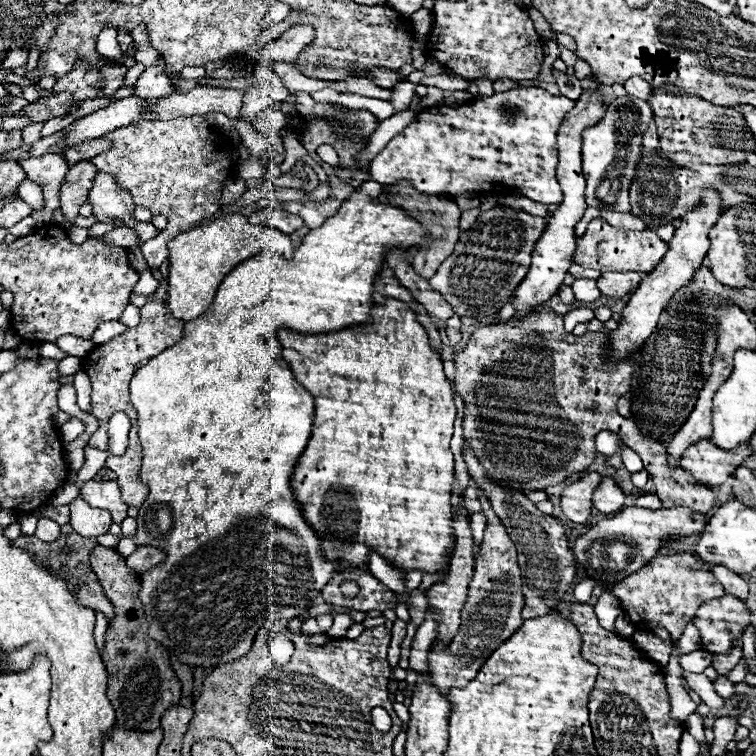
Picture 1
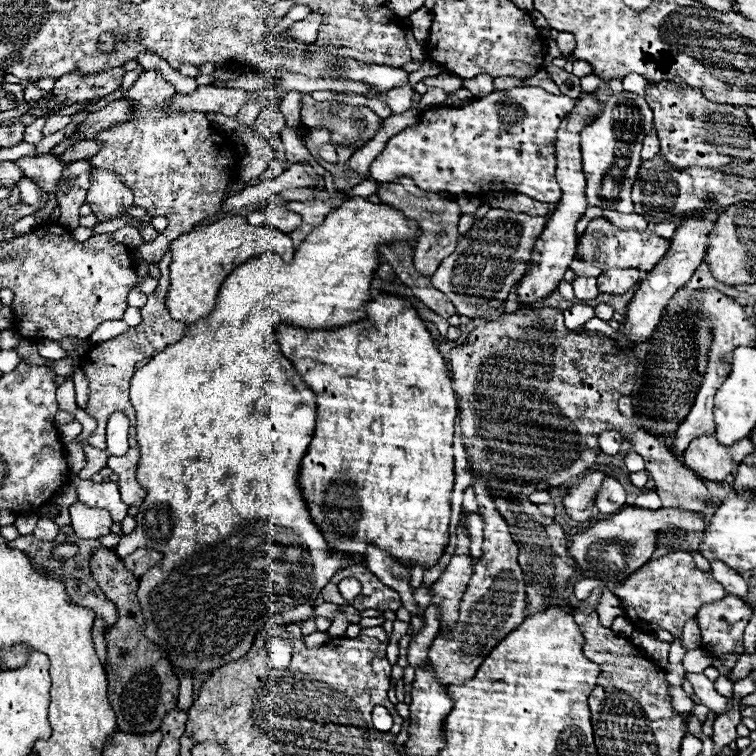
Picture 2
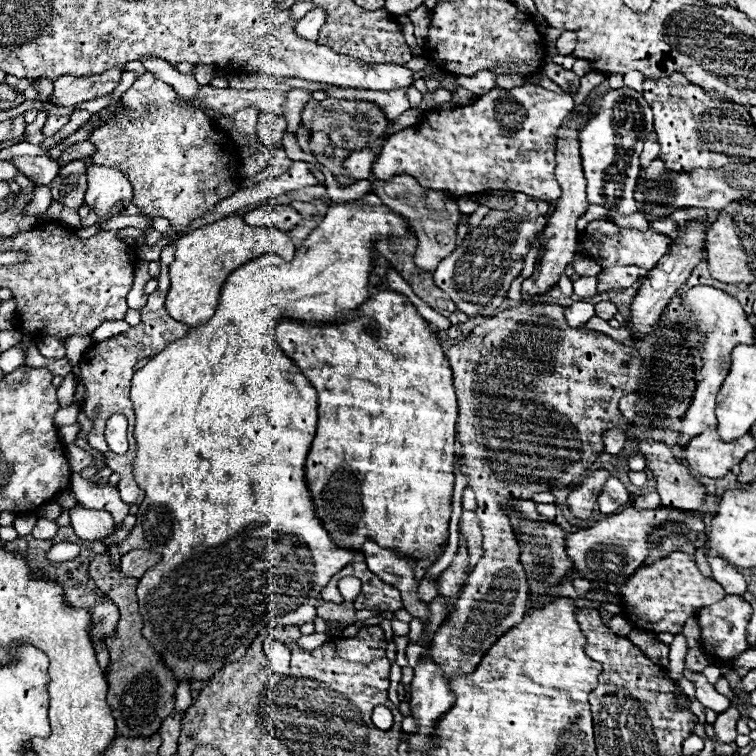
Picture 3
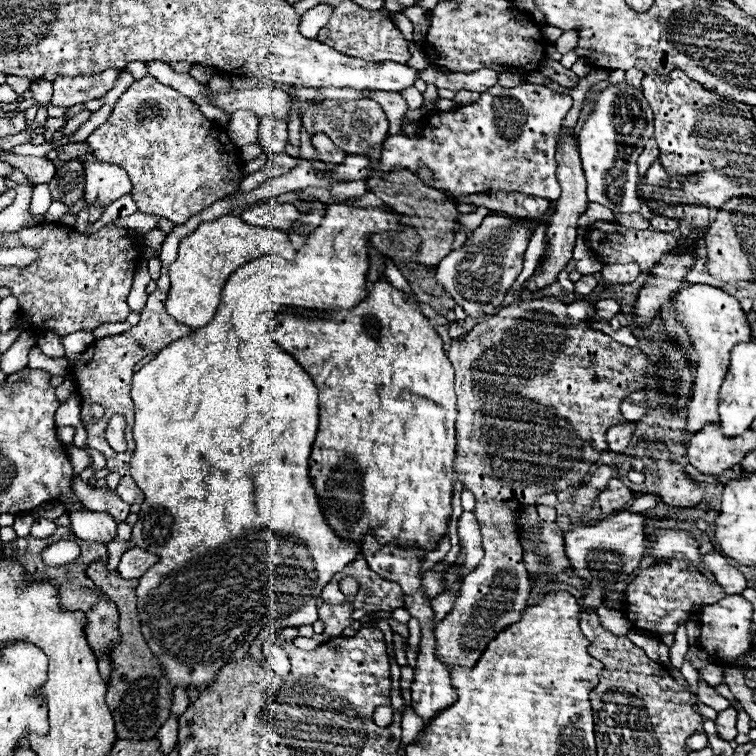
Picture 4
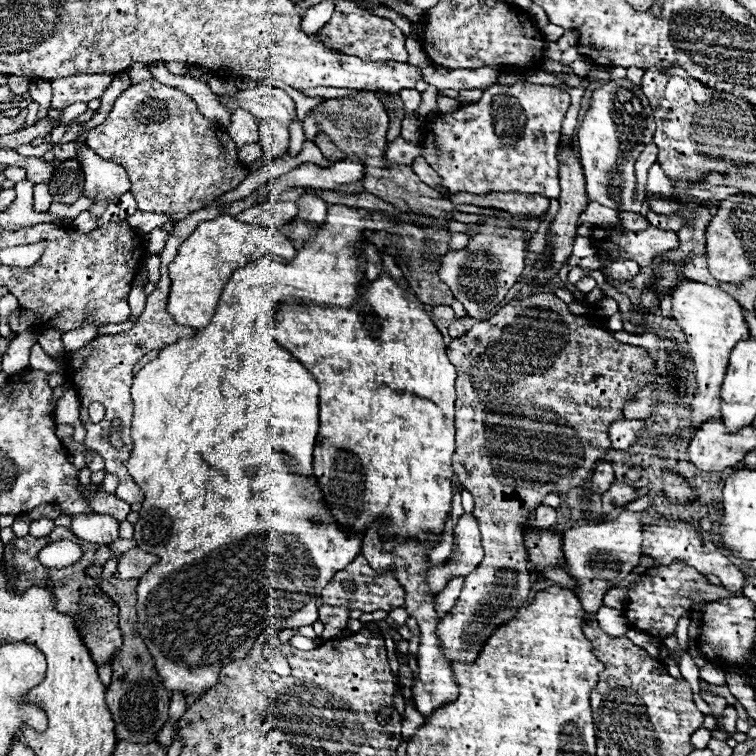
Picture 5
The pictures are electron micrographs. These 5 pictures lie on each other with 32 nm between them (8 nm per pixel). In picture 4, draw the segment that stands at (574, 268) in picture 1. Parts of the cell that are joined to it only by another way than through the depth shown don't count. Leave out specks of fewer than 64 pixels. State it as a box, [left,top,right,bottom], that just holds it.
[576,258,602,276]

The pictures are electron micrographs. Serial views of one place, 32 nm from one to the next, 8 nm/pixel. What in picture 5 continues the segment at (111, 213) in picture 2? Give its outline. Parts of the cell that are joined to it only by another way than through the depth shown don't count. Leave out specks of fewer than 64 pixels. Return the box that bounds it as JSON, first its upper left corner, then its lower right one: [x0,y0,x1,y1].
[76,144,130,202]

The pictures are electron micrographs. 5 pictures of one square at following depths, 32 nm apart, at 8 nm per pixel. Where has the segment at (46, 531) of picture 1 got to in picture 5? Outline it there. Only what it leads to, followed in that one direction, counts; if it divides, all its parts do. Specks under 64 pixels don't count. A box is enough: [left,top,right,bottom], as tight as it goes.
[30,518,54,538]

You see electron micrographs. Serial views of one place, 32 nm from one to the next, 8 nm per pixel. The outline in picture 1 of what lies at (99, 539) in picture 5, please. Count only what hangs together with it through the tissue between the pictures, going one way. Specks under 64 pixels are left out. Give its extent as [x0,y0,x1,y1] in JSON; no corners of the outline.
[68,494,112,538]

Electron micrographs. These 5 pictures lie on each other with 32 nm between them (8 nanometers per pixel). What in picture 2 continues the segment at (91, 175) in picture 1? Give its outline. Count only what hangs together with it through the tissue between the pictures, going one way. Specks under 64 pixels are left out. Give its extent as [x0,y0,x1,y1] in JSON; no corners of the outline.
[56,160,92,228]

